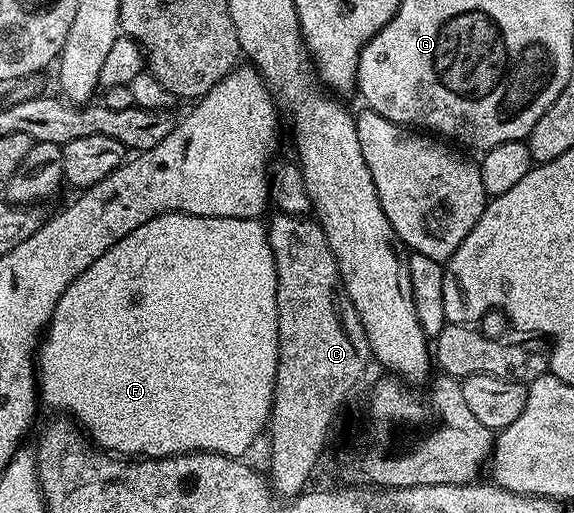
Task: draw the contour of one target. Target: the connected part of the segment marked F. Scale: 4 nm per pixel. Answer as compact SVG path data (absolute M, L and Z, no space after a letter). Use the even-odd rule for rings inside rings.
M171 212L158 214L152 220L140 224L124 240L120 240L100 260L96 260L83 272L73 284L62 294L62 299L56 304L54 314L50 318L50 325L44 331L44 337L40 342L40 349L36 354L36 381L40 391L40 398L46 402L54 412L65 412L67 415L76 416L83 431L92 439L93 445L119 456L141 456L144 458L167 458L173 454L223 454L235 460L241 459L242 454L258 438L258 433L267 429L270 420L270 405L274 403L274 381L278 371L278 313L276 312L276 292L278 281L276 280L276 264L272 256L270 238L266 235L266 226L257 218L201 218L191 214Z

